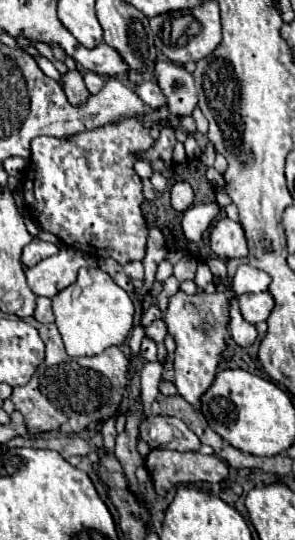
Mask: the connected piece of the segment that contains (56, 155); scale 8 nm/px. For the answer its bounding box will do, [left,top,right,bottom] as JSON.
[23,115,155,265]

